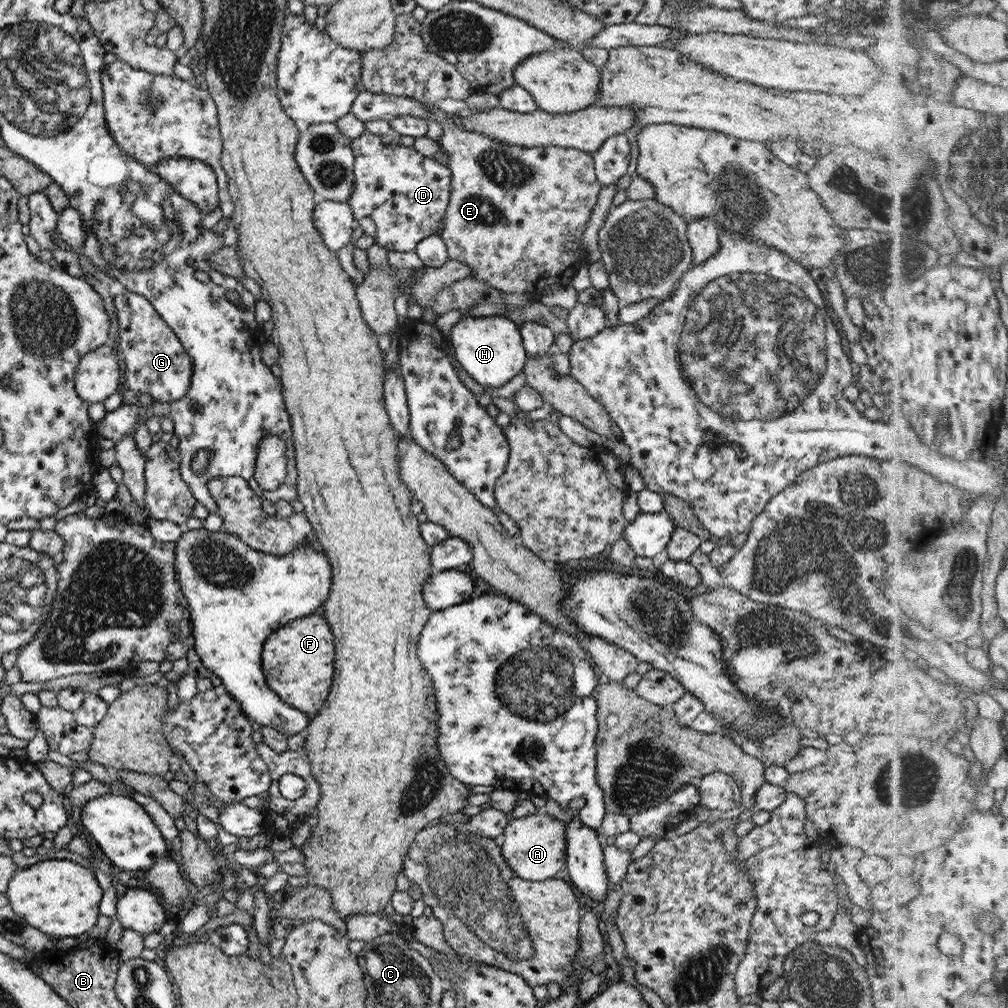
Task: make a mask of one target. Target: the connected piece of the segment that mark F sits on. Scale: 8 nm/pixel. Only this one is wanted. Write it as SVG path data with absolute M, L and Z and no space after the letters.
M314 613L290 620L267 636L261 650L261 672L267 680L265 684L283 703L308 715L314 715L322 707L333 674L333 638L325 622L324 617Z

